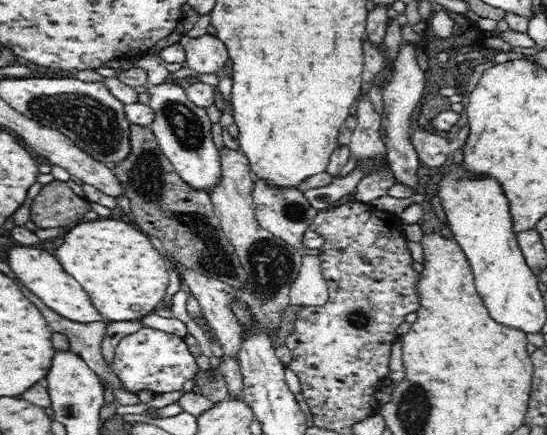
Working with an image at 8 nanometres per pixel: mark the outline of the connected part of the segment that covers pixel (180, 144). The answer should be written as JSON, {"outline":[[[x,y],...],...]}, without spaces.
{"outline":[[[165,81],[158,85],[148,85],[144,101],[154,109],[154,121],[150,128],[164,156],[171,161],[176,173],[184,184],[208,193],[221,183],[222,165],[219,150],[212,137],[212,122],[203,107],[188,99],[185,88],[178,81]]]}

